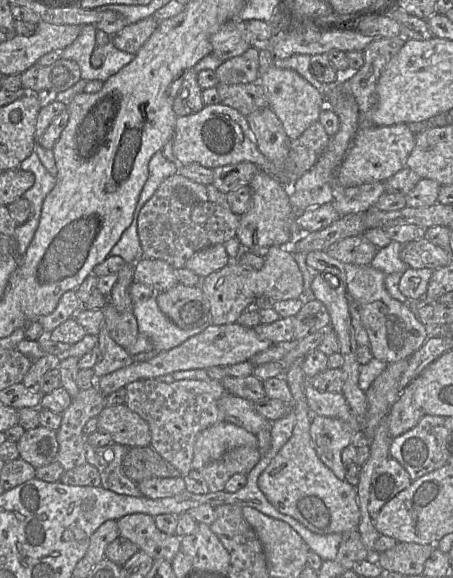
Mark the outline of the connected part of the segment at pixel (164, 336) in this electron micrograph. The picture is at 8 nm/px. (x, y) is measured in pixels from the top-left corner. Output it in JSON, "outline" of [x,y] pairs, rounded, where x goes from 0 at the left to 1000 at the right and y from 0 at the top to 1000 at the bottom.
{"outline":[[[342,512],[294,524],[307,578],[327,583],[351,609],[373,607],[453,567],[400,569],[351,533]]]}

